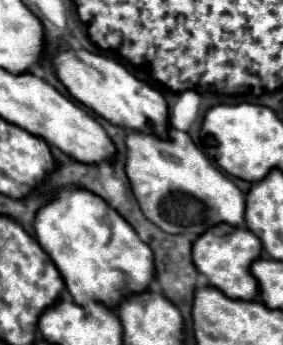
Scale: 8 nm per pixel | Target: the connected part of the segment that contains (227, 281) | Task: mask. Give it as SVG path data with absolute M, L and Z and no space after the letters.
M218 224L208 228L204 234L196 238L192 244L192 260L198 272L202 272L210 286L224 292L228 298L252 300L258 294L258 284L254 284L254 276L250 276L250 260L256 260L262 252L262 244L258 236L254 236L248 228Z

